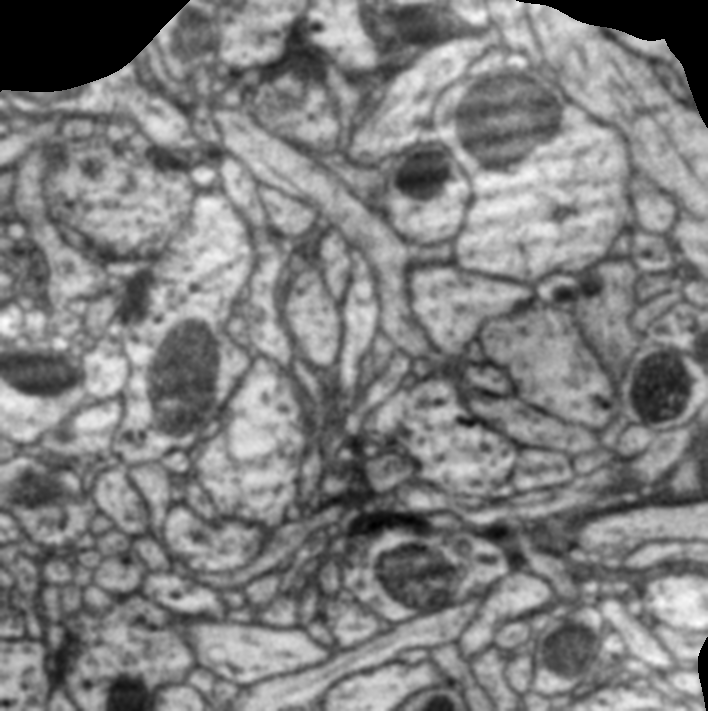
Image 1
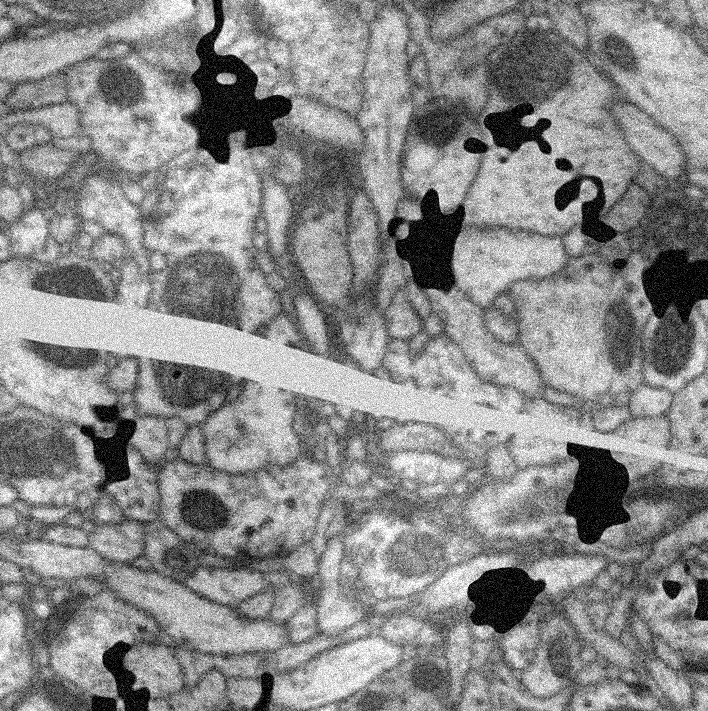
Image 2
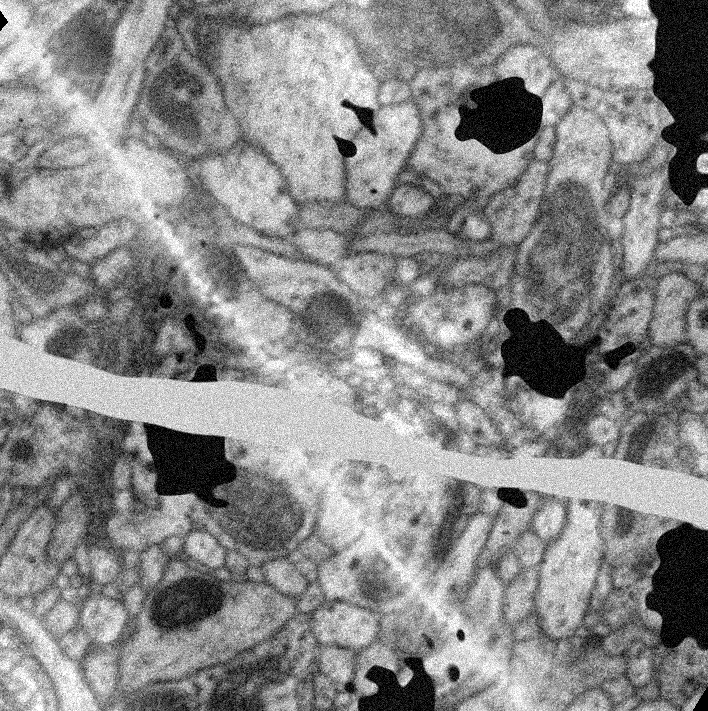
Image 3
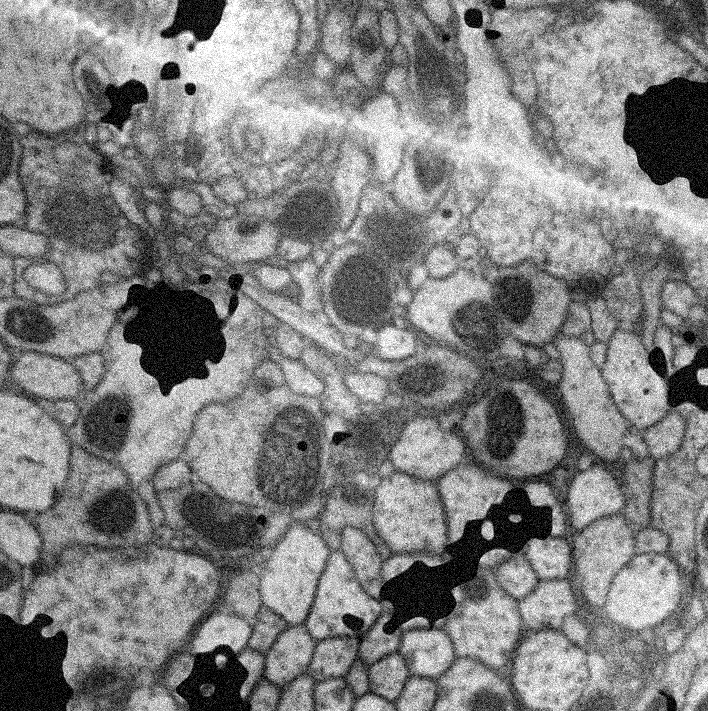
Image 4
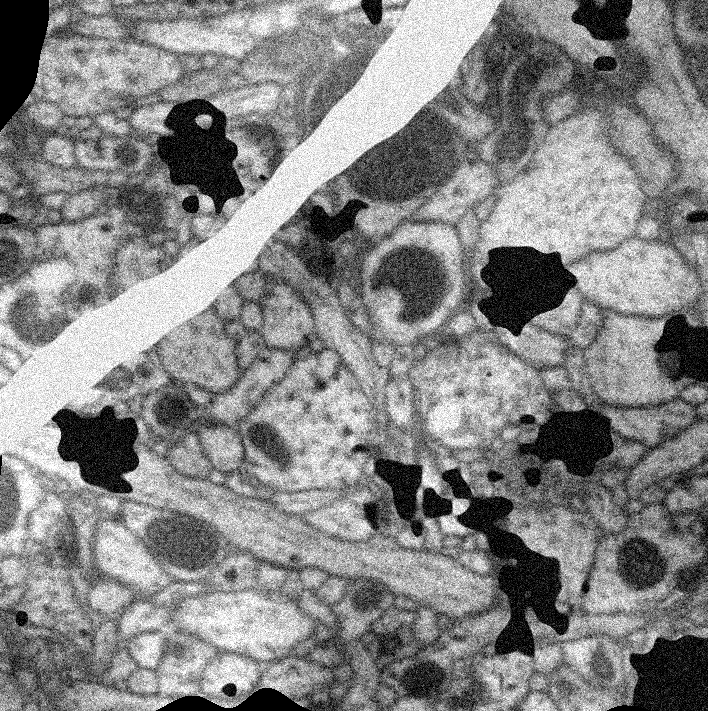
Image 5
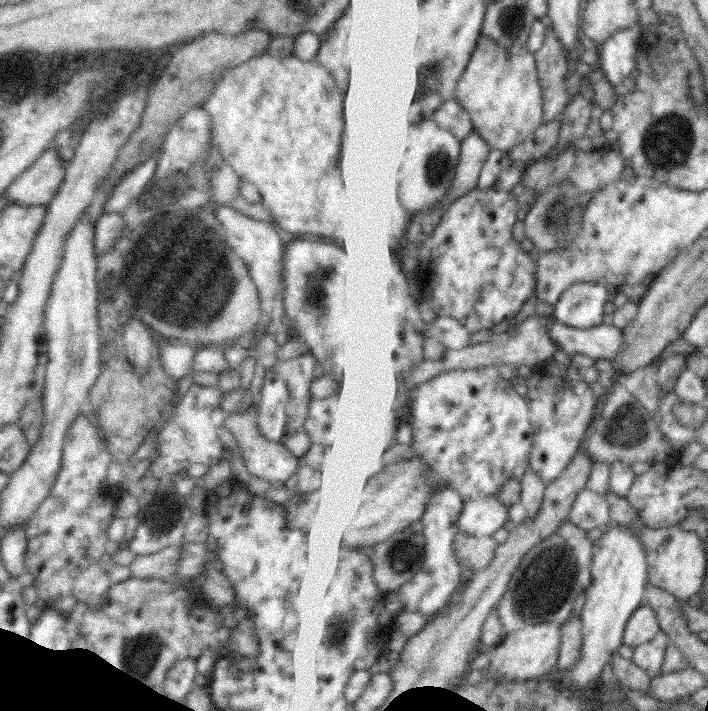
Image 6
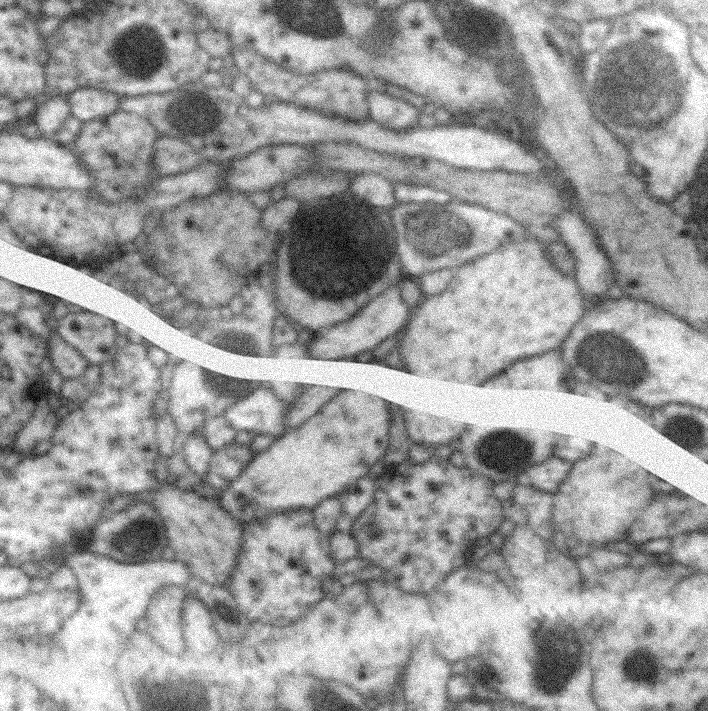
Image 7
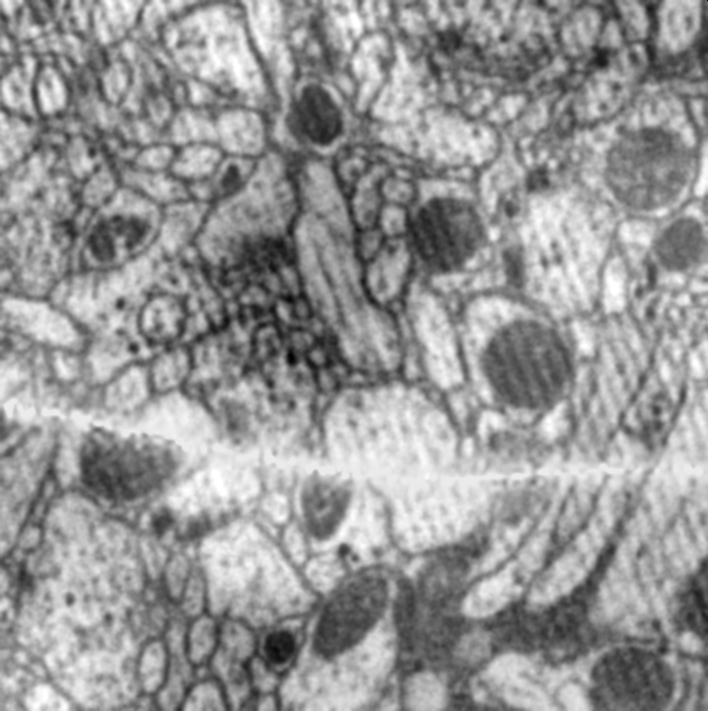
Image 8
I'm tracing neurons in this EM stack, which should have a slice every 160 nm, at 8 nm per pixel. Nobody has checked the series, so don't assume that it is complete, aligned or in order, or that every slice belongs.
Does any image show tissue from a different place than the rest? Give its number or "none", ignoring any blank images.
4

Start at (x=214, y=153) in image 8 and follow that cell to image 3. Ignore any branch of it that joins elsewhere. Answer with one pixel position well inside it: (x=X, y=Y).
(x=338, y=623)

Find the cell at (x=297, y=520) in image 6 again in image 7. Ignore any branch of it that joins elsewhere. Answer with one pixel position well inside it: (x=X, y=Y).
(x=198, y=530)

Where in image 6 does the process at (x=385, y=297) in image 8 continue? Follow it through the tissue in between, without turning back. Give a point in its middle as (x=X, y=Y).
(x=270, y=421)

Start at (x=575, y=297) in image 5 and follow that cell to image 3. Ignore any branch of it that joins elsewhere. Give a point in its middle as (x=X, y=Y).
(x=409, y=200)

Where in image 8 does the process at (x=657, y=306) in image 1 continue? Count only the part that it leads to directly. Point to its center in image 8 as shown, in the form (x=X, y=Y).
(x=249, y=578)

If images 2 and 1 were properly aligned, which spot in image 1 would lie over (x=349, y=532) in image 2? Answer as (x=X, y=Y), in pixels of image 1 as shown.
(x=351, y=554)

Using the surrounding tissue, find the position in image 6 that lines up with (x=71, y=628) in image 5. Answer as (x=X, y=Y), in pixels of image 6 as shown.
(x=602, y=708)

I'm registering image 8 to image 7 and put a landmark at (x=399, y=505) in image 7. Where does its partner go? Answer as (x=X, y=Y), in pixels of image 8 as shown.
(x=280, y=374)

